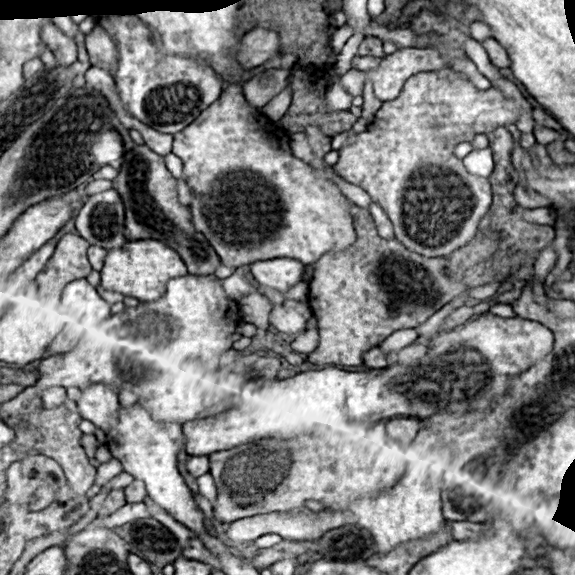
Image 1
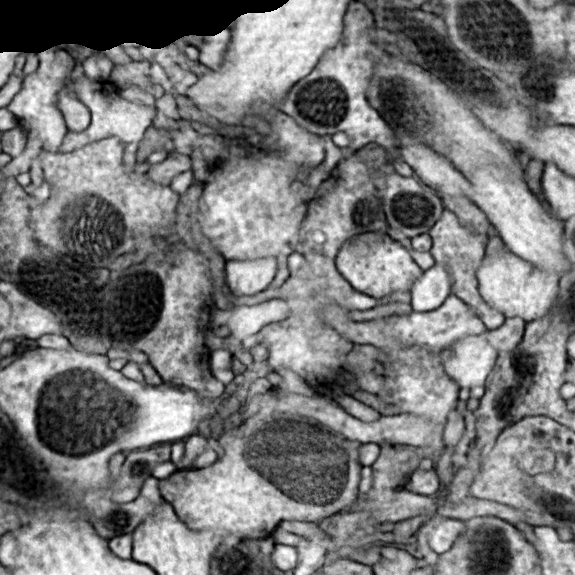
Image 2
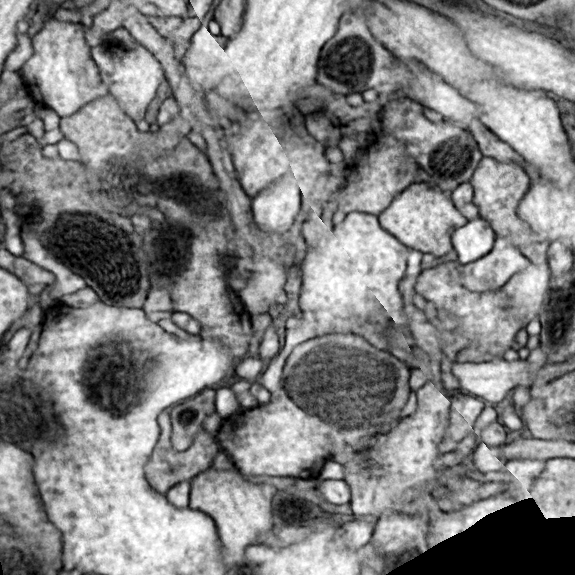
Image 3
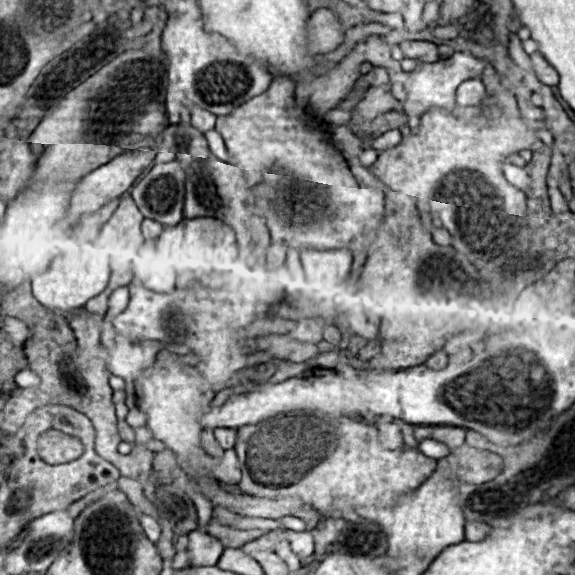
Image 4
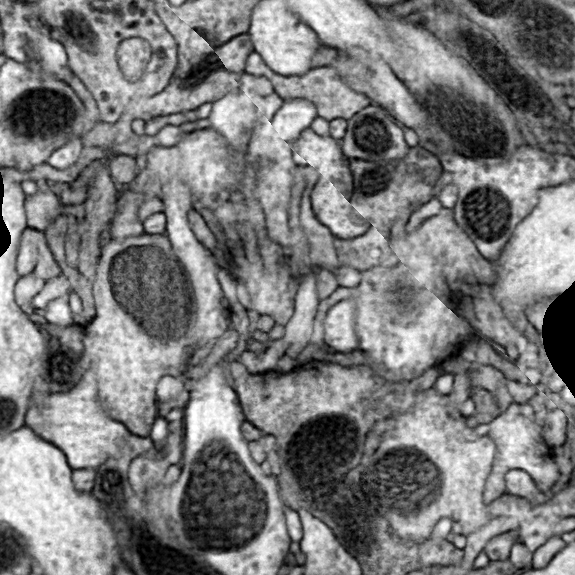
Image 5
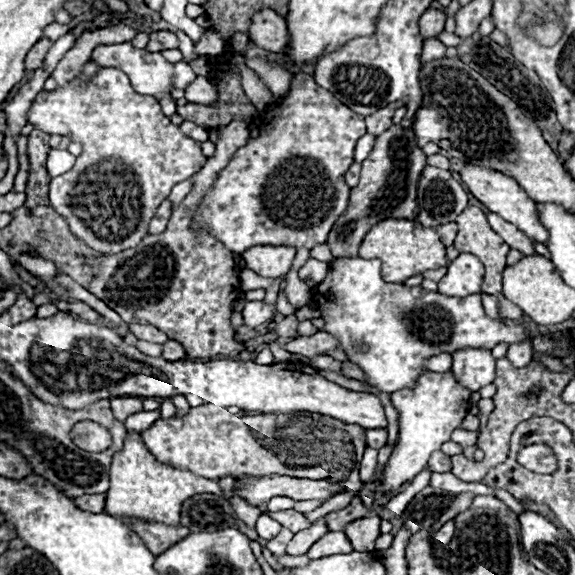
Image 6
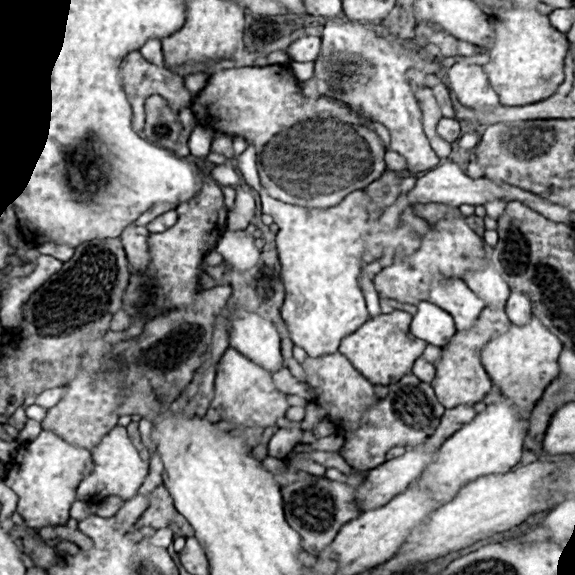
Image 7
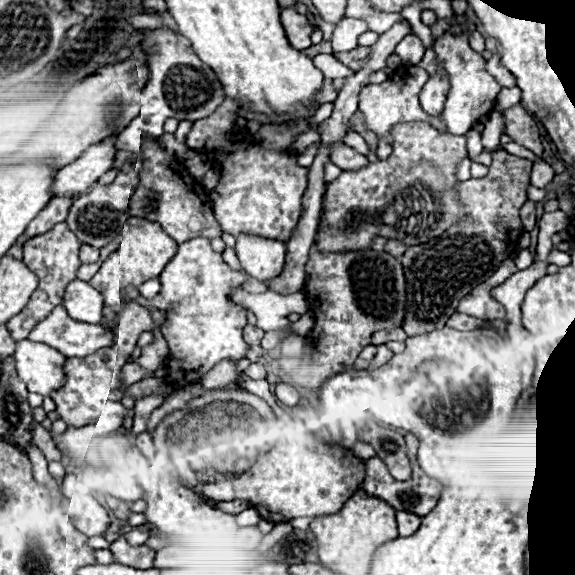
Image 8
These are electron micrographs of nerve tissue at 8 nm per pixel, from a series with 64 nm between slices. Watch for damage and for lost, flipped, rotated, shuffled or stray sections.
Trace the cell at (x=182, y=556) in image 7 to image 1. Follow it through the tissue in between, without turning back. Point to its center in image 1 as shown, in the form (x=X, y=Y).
(x=257, y=46)

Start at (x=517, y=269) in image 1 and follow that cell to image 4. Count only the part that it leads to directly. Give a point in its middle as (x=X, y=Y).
(x=564, y=236)

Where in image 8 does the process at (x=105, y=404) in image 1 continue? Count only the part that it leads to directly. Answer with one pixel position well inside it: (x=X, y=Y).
(x=41, y=370)

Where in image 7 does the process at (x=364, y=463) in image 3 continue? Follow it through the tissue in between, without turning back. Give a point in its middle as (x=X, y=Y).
(x=388, y=97)

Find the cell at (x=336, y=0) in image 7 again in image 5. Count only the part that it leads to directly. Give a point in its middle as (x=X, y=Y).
(x=25, y=290)

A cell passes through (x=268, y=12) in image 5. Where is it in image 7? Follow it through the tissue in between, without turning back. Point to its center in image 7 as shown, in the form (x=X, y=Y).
(x=521, y=361)

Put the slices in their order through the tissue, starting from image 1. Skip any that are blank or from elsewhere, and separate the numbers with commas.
1, 6, 4, 5, 2, 8, 3, 7

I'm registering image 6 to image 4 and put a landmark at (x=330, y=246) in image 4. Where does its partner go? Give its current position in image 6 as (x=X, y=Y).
(x=268, y=240)

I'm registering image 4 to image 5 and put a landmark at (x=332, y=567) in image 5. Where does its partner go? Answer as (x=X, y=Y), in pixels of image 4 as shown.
(x=564, y=288)

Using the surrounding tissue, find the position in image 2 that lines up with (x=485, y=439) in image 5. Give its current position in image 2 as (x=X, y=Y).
(x=122, y=144)

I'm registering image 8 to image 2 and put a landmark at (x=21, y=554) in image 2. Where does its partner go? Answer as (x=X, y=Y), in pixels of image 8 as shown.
(x=508, y=532)

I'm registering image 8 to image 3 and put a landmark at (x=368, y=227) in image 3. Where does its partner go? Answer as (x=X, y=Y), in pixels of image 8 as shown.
(x=189, y=254)

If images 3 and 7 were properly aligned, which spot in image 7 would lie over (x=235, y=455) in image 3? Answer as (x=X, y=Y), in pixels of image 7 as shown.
(x=208, y=88)

